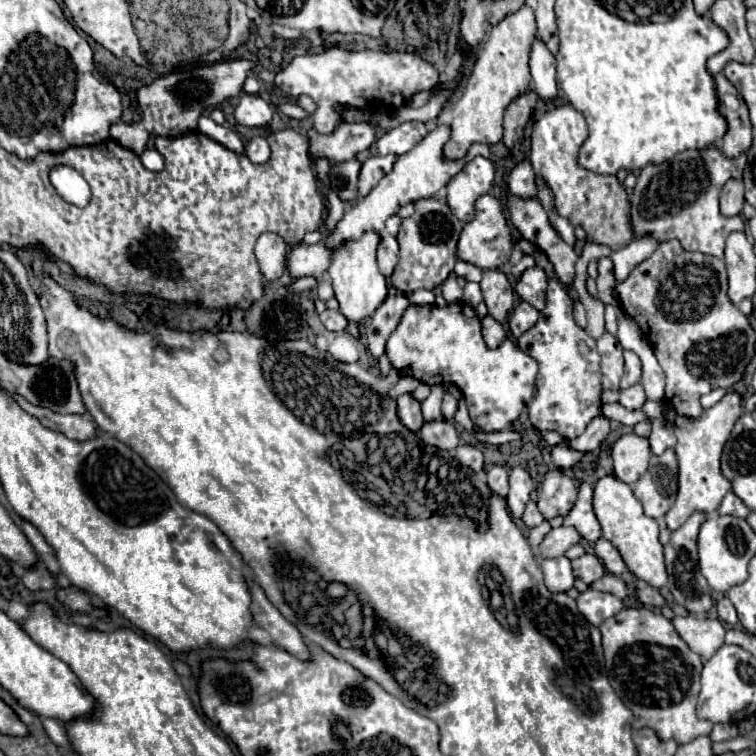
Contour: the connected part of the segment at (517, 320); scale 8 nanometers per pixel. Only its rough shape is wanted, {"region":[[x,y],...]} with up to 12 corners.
{"region":[[521,302],[509,318],[511,334],[519,338],[535,326],[539,312]]}

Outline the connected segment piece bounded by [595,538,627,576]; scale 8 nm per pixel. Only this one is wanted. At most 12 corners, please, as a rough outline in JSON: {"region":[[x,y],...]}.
{"region":[[605,538],[595,542],[595,554],[607,572],[623,574],[619,550]]}

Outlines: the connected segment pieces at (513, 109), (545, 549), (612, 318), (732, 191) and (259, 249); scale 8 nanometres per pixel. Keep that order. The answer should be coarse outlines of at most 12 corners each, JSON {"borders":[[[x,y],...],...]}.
{"borders":[[[527,92],[507,106],[503,144],[513,148],[529,122],[537,94]],[[553,528],[539,546],[541,558],[563,556],[581,542],[575,528]],[[605,306],[605,328],[617,332],[617,308]],[[727,180],[721,190],[721,214],[737,216],[745,204],[741,180]],[[263,234],[255,256],[265,280],[277,280],[287,264],[279,234]]]}

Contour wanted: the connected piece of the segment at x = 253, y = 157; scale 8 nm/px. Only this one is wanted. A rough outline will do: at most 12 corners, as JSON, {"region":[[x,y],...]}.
{"region":[[263,136],[247,144],[247,158],[255,164],[267,162],[271,156]]}

